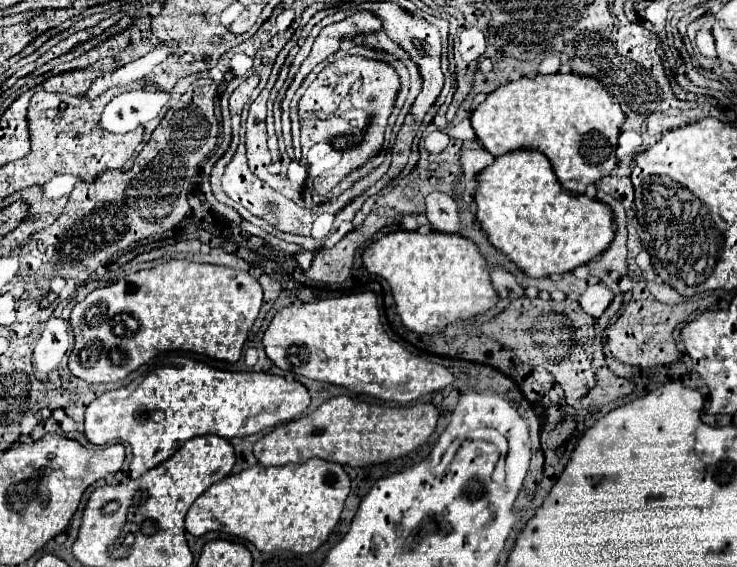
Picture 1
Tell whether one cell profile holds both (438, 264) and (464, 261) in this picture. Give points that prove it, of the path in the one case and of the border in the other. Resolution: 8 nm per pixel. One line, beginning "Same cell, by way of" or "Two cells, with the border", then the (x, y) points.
Same cell, by way of (452, 270)

